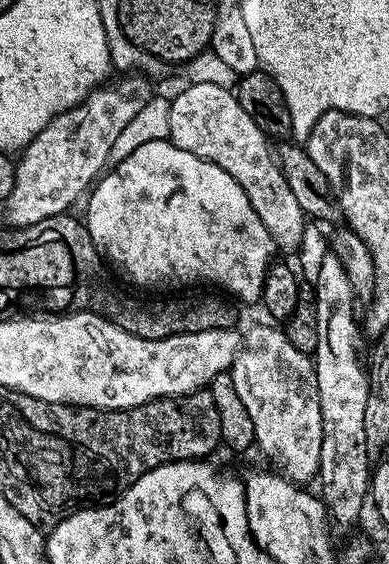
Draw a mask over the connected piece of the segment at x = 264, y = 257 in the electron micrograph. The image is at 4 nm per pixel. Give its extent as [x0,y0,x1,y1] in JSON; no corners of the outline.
[84,139,276,305]

